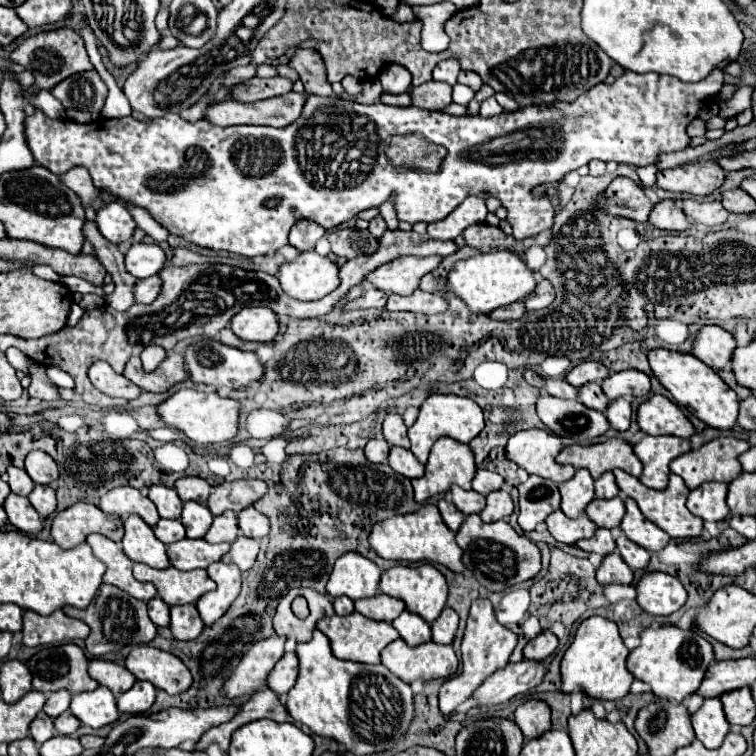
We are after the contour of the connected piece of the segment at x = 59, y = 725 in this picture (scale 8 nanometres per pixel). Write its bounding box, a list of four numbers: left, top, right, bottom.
[54,710,80,736]

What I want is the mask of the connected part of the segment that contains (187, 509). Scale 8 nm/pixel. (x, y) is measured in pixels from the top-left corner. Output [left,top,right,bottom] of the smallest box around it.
[180,502,214,538]

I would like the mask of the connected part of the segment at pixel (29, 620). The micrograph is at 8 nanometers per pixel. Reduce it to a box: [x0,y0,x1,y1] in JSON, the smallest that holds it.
[22,610,90,646]

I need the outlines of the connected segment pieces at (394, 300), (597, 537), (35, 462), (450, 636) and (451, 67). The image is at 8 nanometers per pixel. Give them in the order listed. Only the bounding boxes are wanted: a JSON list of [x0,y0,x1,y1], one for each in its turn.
[[386,290,448,314],[576,528,616,556],[26,450,58,486],[432,608,458,644],[434,58,460,86]]

